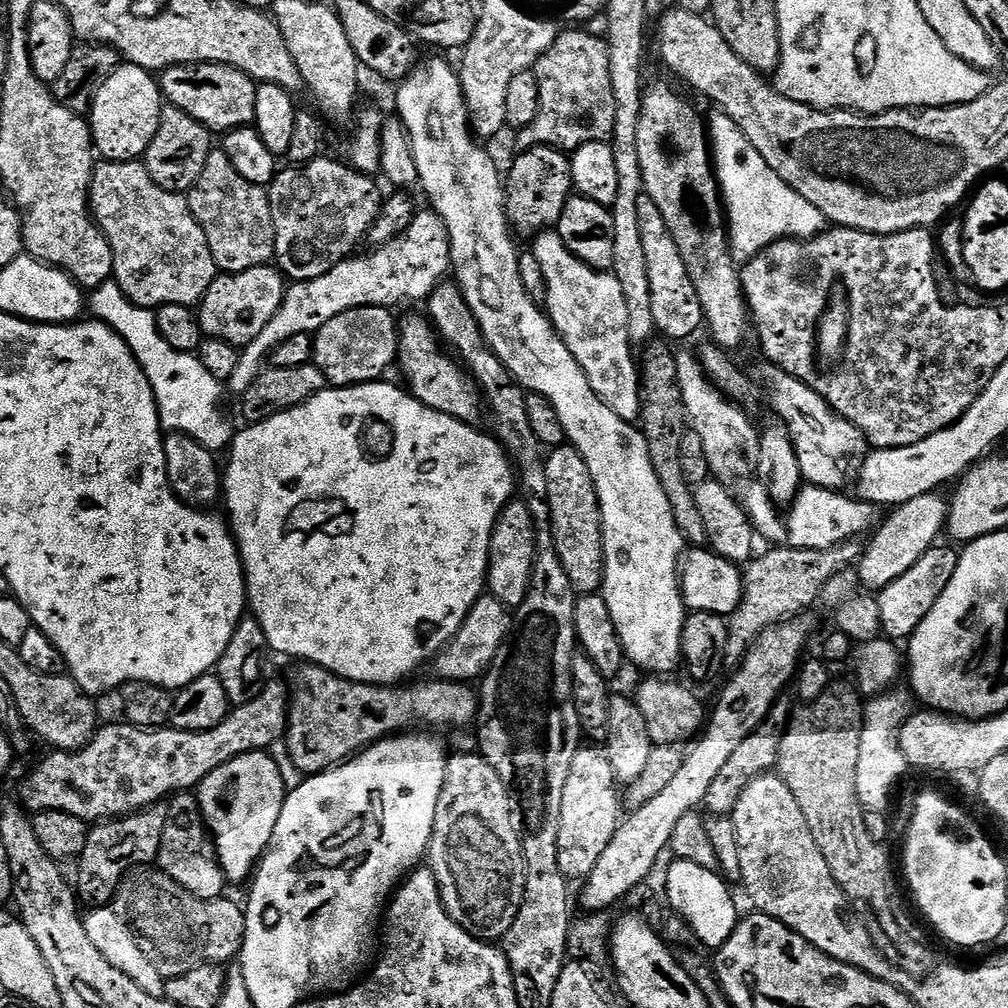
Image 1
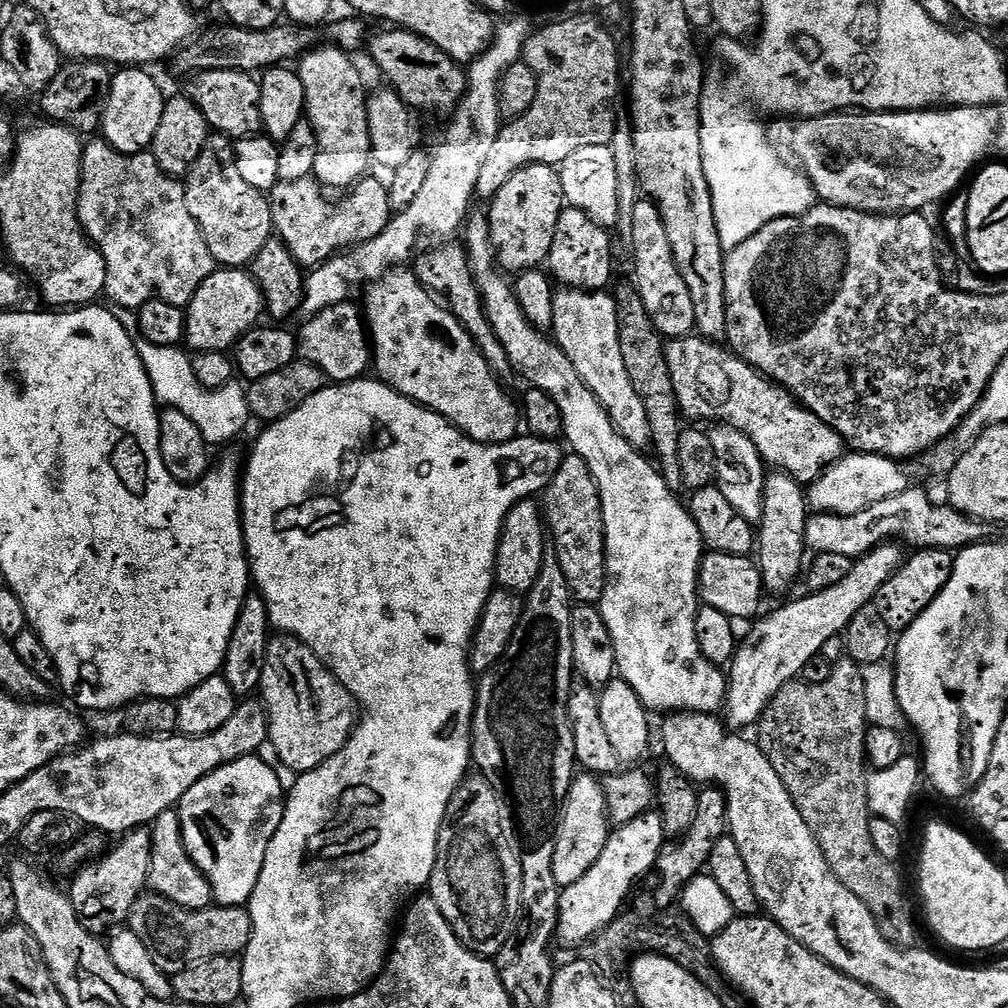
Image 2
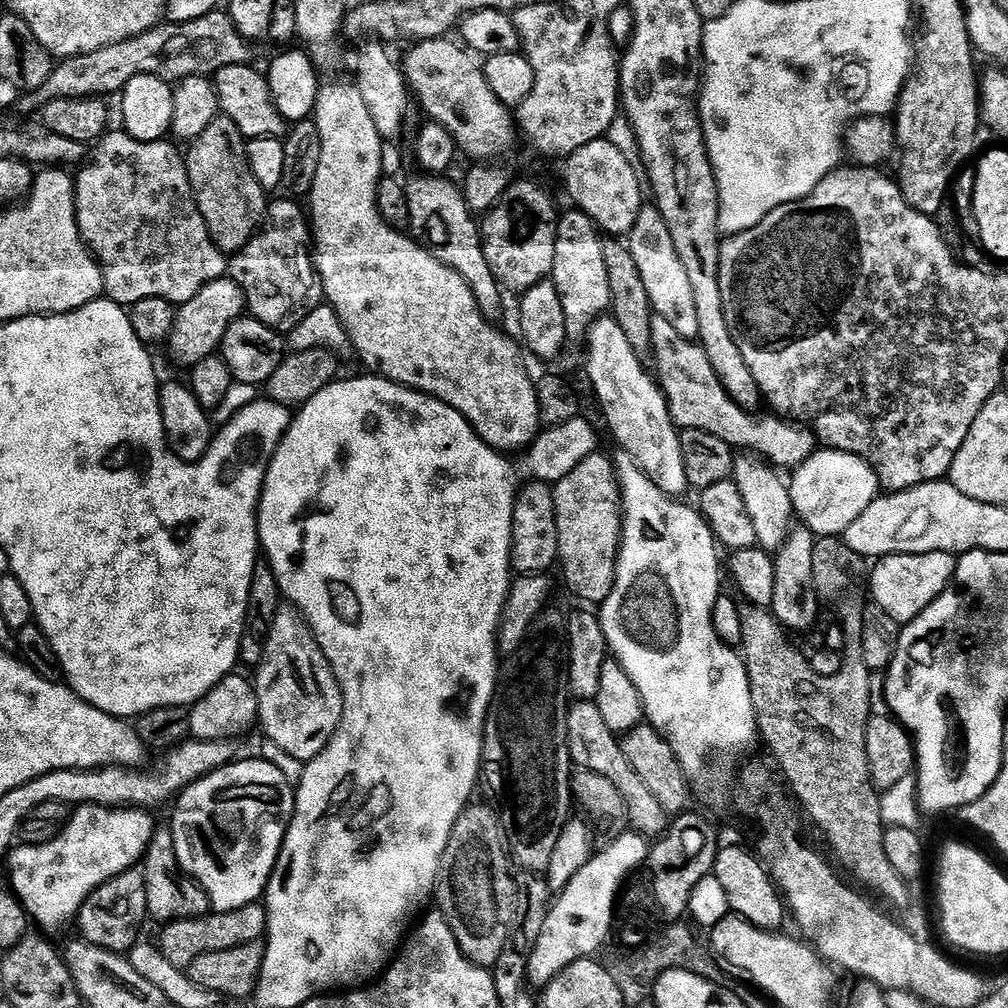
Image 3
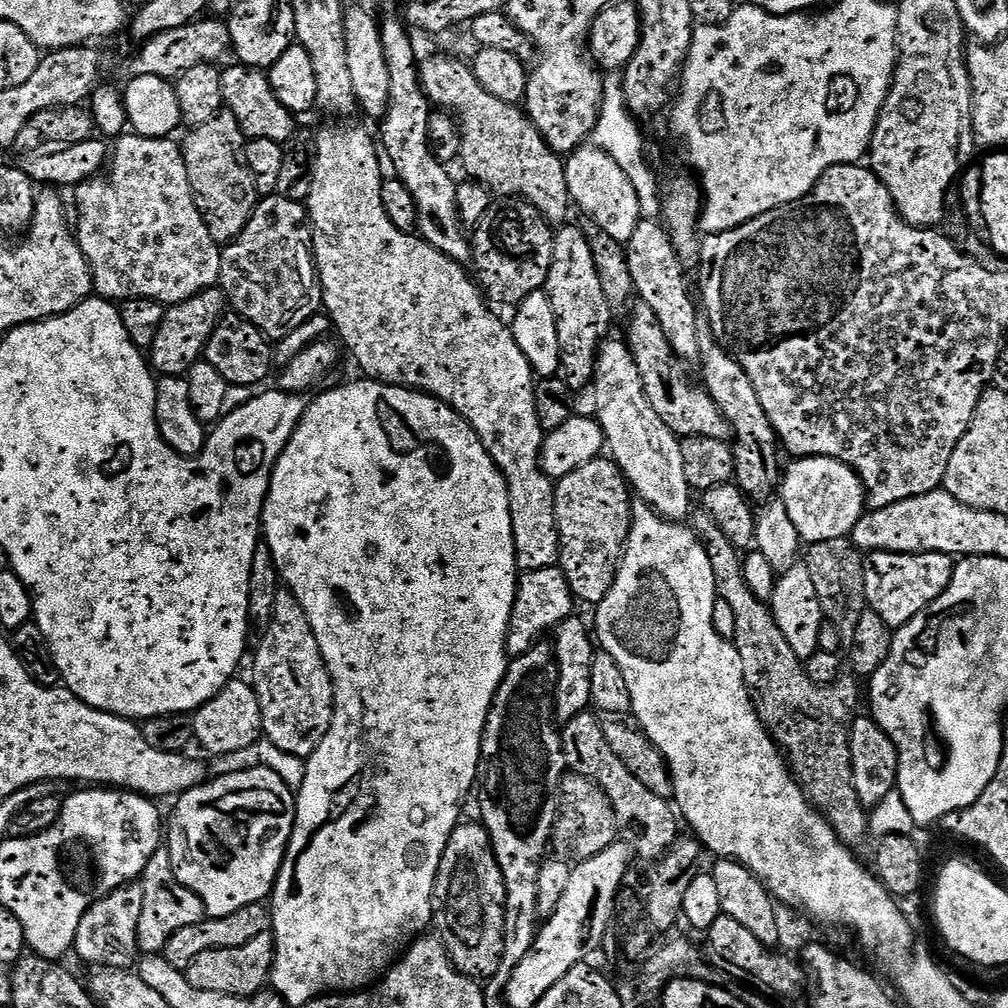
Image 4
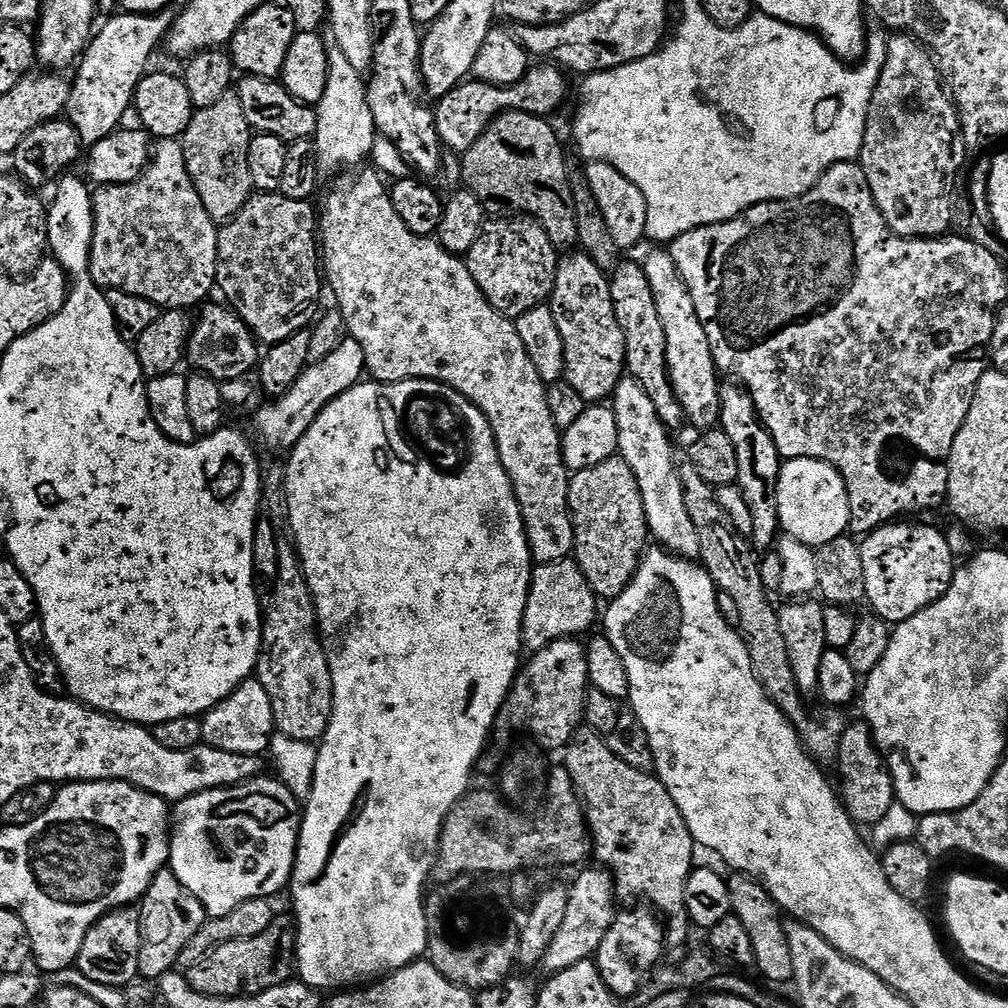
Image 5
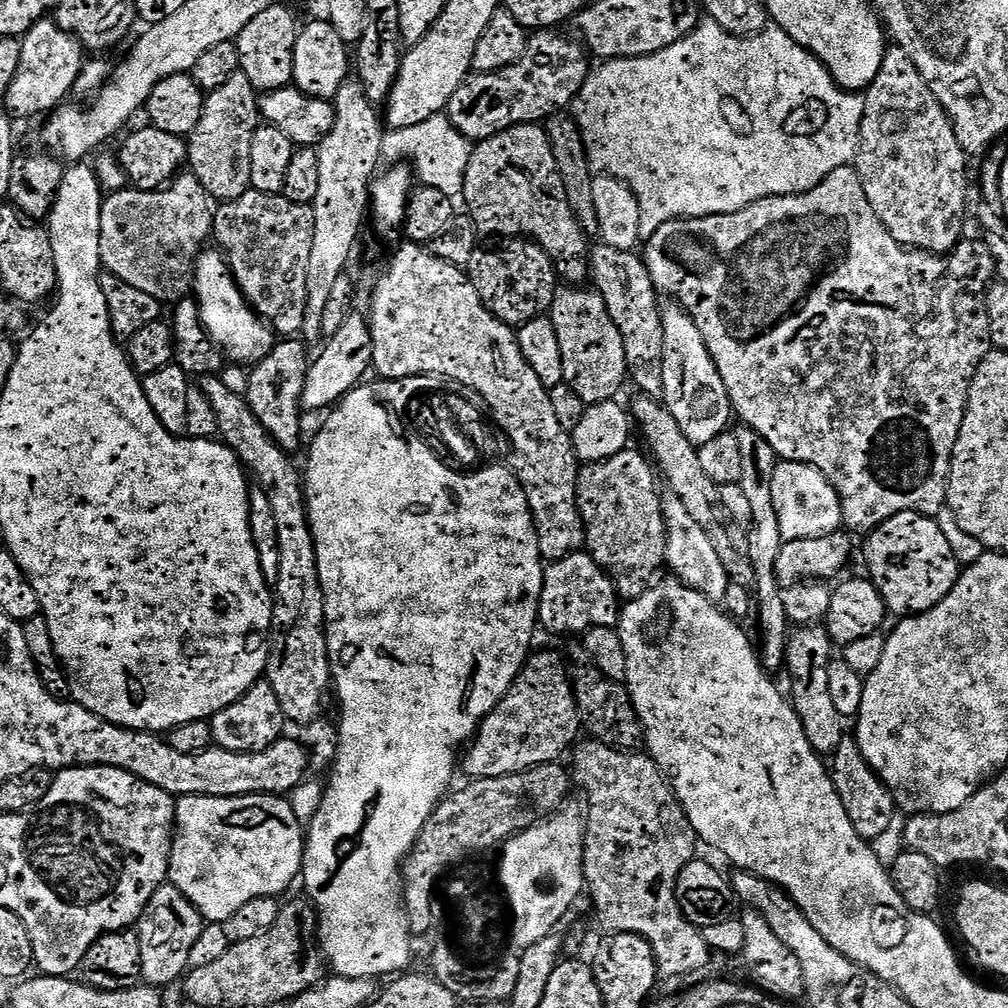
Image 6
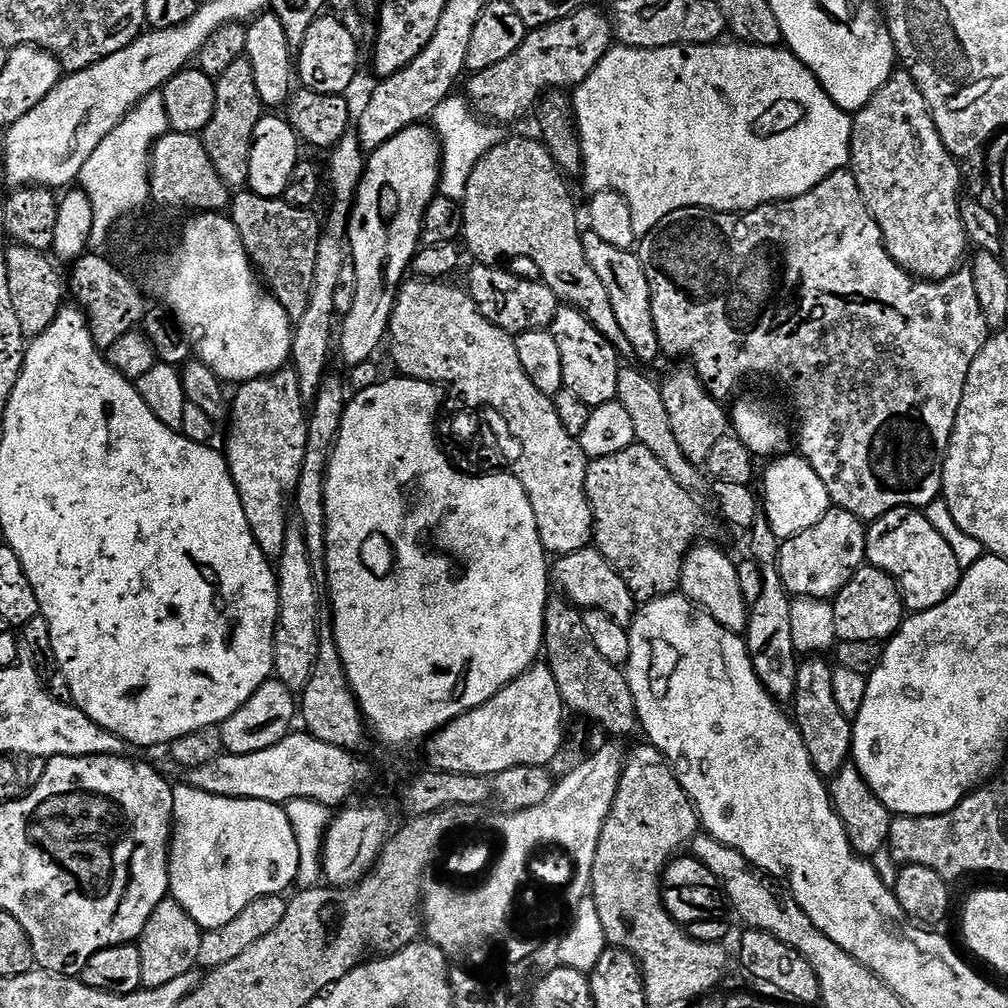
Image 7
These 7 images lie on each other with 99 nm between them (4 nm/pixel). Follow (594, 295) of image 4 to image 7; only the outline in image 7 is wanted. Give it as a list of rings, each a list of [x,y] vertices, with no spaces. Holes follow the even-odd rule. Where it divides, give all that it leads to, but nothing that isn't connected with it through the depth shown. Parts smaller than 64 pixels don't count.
[[[567,306],[557,307],[550,331],[562,354],[564,387],[577,398],[582,398],[582,402],[586,402],[586,406],[592,409],[615,400],[618,394],[618,374],[622,367],[620,356],[616,353],[619,352],[617,345],[606,342],[606,338],[594,328],[594,322],[590,322],[586,314]]]

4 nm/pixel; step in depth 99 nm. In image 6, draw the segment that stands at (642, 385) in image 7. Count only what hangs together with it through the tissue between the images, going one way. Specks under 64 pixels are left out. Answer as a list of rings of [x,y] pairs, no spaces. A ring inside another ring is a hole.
[[[636,394],[632,404],[630,403],[630,416],[639,435],[640,432],[644,435],[643,447],[658,465],[663,483],[664,480],[668,483],[667,491],[678,497],[682,506],[686,506],[690,518],[694,518],[694,522],[698,522],[698,526],[706,530],[718,558],[722,558],[722,566],[726,566],[729,581],[745,586],[755,585],[754,566],[750,566],[750,542],[745,525],[736,524],[734,518],[730,518],[726,506],[722,506],[720,486],[711,481],[709,475],[702,470],[699,449],[693,446],[690,438],[686,438],[686,434],[682,434],[674,414],[670,414],[668,407],[657,397]]]

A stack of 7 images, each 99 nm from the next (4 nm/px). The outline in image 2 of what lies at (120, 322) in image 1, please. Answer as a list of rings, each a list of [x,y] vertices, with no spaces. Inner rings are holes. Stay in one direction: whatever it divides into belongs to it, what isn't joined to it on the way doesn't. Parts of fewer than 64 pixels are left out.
[[[148,346],[143,349],[142,355],[148,366],[148,377],[152,380],[152,389],[156,392],[157,401],[164,408],[182,410],[202,430],[210,446],[224,444],[227,440],[234,439],[247,426],[250,413],[248,393],[243,383],[240,385],[238,382],[231,382],[216,391],[204,388],[202,382],[195,376],[193,361],[189,353],[180,348]]]

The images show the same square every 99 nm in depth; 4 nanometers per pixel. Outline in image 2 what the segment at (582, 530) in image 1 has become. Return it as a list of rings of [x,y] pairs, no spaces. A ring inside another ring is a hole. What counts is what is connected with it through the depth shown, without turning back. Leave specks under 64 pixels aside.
[[[565,455],[558,474],[542,493],[542,511],[551,547],[562,566],[562,574],[566,574],[568,589],[579,603],[599,605],[608,579],[608,561],[604,555],[604,514],[596,479],[582,457]]]

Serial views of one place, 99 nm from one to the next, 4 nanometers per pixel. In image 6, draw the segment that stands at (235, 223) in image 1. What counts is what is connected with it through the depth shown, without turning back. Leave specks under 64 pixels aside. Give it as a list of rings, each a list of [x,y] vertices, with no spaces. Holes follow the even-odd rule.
[[[244,72],[234,73],[223,86],[218,86],[218,90],[205,95],[202,118],[198,118],[198,126],[194,126],[194,130],[186,137],[186,164],[213,201],[242,198],[242,194],[252,188],[250,146],[261,123],[257,90]]]

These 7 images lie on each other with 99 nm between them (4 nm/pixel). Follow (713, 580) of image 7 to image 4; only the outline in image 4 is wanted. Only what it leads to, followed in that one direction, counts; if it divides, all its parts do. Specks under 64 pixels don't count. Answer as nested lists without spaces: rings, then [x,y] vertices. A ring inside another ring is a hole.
[[[612,338],[601,347],[594,377],[595,388],[596,408],[600,411],[598,419],[604,430],[607,451],[610,453],[611,459],[615,460],[618,467],[624,471],[624,477],[628,479],[631,491],[643,503],[649,504],[659,516],[665,516],[668,520],[677,522],[687,521],[693,511],[692,496],[694,496],[694,492],[689,487],[683,469],[682,440],[662,422],[662,418],[650,404],[650,399],[643,388],[642,378],[639,376],[636,359],[632,356],[632,351],[628,349],[627,343],[620,341],[619,344],[615,338]]]

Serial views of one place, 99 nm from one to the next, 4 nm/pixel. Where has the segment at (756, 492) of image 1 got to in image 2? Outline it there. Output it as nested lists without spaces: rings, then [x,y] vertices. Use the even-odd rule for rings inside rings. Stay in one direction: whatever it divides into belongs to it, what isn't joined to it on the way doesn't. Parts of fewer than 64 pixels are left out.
[[[909,486],[905,492],[894,494],[882,502],[874,502],[874,506],[866,506],[866,510],[858,514],[839,516],[833,512],[816,512],[809,515],[804,542],[816,554],[829,552],[859,558],[879,544],[896,541],[905,545],[917,544],[915,547],[920,550],[959,550],[969,544],[981,543],[987,532],[990,532],[989,525],[973,520],[947,503],[935,504],[922,489]]]

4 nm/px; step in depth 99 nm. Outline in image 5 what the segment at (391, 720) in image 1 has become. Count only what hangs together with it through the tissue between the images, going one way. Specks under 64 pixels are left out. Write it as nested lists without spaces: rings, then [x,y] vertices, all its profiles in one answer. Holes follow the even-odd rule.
[[[281,538],[278,542],[278,578],[263,617],[264,637],[255,675],[270,694],[277,733],[319,741],[332,717],[332,675],[318,631],[316,603],[291,539]]]

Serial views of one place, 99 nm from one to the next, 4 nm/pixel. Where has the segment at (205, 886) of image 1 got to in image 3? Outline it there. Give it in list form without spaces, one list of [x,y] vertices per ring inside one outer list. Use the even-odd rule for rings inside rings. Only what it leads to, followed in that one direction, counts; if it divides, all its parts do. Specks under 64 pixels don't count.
[[[157,827],[150,838],[150,846],[144,851],[142,871],[146,882],[146,906],[148,916],[159,922],[173,920],[195,920],[210,912],[208,896],[203,888],[180,867],[178,854],[174,850],[174,834],[171,827]]]

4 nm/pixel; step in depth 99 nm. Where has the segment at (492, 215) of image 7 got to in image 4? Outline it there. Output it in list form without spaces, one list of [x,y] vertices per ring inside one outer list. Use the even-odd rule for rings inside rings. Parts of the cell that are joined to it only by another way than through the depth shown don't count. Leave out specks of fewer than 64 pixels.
[[[432,56],[428,61],[420,64],[420,85],[424,87],[428,94],[428,103],[437,109],[443,110],[451,114],[457,121],[460,129],[460,154],[459,163],[464,163],[464,168],[469,172],[471,179],[475,183],[485,187],[496,198],[515,198],[517,200],[527,200],[529,204],[533,204],[539,212],[548,219],[549,224],[553,226],[564,226],[569,223],[568,215],[574,212],[572,195],[570,194],[570,186],[566,182],[566,170],[564,169],[565,161],[562,159],[561,153],[552,149],[542,138],[542,134],[534,126],[534,122],[528,117],[527,111],[521,110],[515,104],[507,104],[502,102],[502,98],[494,98],[494,94],[486,94],[486,90],[482,90],[482,82],[478,82],[478,78],[472,72],[471,63],[455,60],[452,56]]]

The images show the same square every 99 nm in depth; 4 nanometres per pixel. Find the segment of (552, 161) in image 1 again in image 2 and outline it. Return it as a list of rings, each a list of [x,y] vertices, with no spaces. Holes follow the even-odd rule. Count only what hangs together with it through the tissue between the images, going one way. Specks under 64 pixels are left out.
[[[531,164],[514,173],[510,182],[506,182],[506,186],[502,186],[502,190],[498,190],[498,194],[492,197],[487,205],[487,215],[490,217],[488,229],[492,231],[492,249],[496,252],[499,267],[508,274],[539,269],[547,261],[550,246],[554,246],[554,229],[557,228],[558,218],[563,214],[565,207],[562,178],[553,165]]]

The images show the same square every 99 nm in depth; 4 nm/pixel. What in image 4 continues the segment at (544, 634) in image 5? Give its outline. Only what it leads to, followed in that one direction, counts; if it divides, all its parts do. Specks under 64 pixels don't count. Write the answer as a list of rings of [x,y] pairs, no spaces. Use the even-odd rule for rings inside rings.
[[[559,566],[546,570],[530,570],[519,577],[516,601],[508,627],[508,655],[515,658],[526,654],[544,636],[559,628],[563,620],[573,615],[572,586]]]

